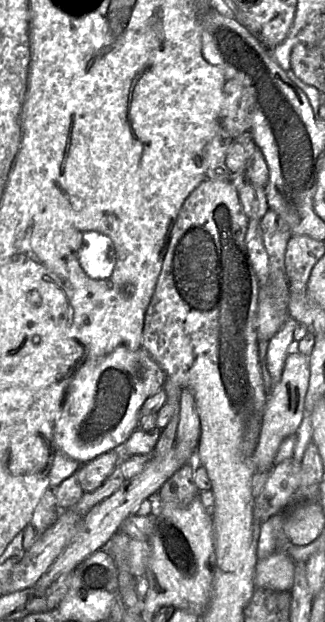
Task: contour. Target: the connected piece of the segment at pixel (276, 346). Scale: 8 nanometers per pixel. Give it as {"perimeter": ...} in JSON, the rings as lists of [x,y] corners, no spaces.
{"perimeter":[[[289,317],[282,328],[269,341],[266,364],[272,387],[280,381],[285,359],[295,346],[293,333],[297,324],[298,322],[295,319]]]}

